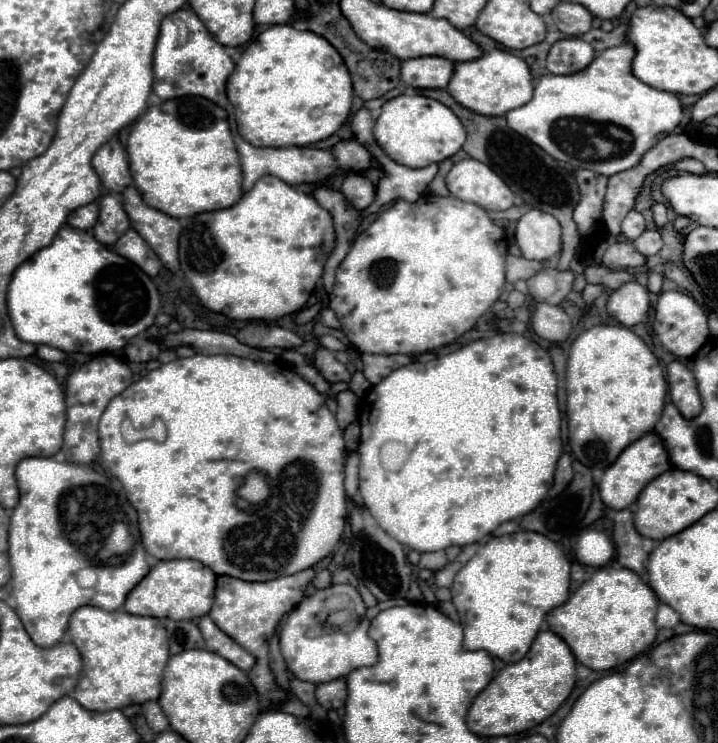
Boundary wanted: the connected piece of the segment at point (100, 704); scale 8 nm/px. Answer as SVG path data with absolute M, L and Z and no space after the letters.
M81 606L71 614L67 634L83 658L79 684L69 696L83 708L105 712L159 698L163 668L169 660L167 630L159 618Z

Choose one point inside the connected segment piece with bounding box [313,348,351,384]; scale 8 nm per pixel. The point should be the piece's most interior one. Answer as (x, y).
(333, 371)

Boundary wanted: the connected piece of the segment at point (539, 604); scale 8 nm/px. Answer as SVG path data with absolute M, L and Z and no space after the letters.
M515 532L491 538L459 570L451 586L465 630L467 650L487 650L505 662L519 662L540 632L545 614L569 598L571 562L543 534Z

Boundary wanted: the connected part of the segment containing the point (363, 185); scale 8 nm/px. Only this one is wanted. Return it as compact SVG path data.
M349 174L341 186L341 194L345 194L345 200L357 210L367 208L375 198L373 184L365 174Z

